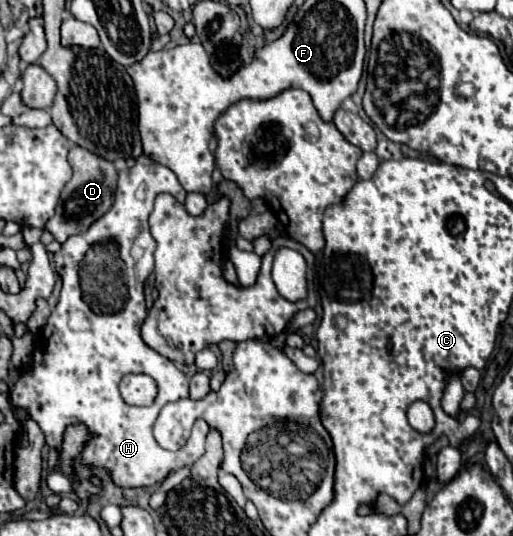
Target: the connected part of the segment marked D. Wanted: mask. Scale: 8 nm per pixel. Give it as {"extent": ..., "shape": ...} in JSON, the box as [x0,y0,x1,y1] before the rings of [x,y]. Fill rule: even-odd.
{"extent":[45,146,117,244],"shape":[[[71,146],[69,164],[73,166],[73,178],[65,184],[55,216],[45,226],[61,244],[73,234],[83,234],[95,220],[99,220],[113,206],[117,190],[117,168],[113,166],[111,160],[105,160],[89,152],[87,148]]]}

